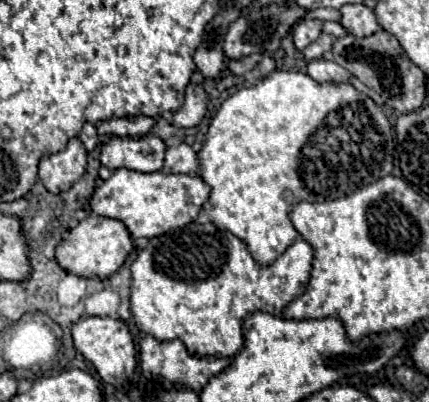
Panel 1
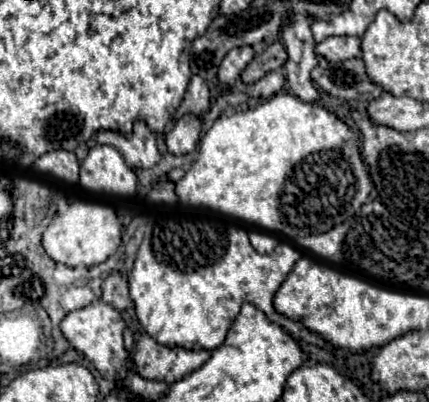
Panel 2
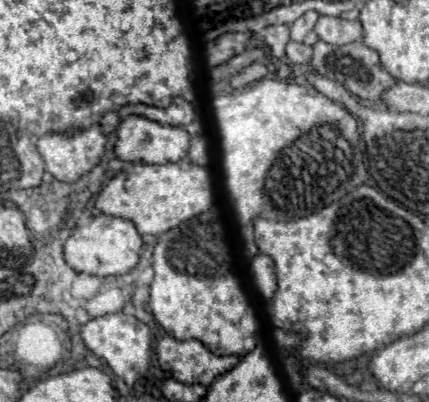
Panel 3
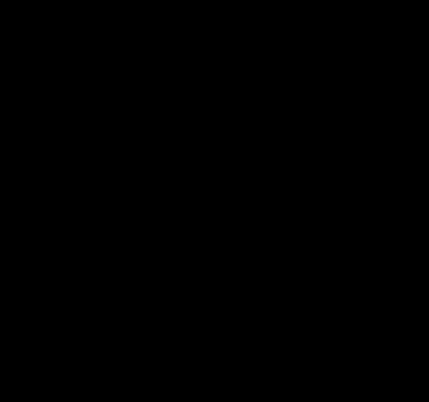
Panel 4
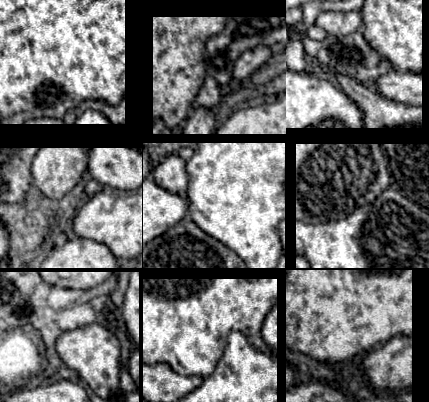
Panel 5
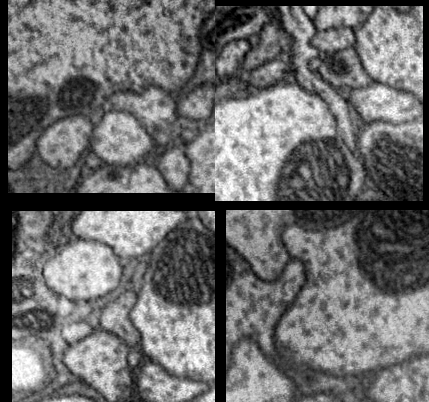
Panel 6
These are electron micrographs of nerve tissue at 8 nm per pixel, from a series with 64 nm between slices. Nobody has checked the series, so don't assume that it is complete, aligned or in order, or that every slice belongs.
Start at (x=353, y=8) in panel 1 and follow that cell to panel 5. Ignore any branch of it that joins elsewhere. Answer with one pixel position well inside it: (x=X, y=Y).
(x=337, y=24)

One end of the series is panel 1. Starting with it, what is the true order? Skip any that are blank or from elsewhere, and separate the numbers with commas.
1, 3, 5, 2, 6

